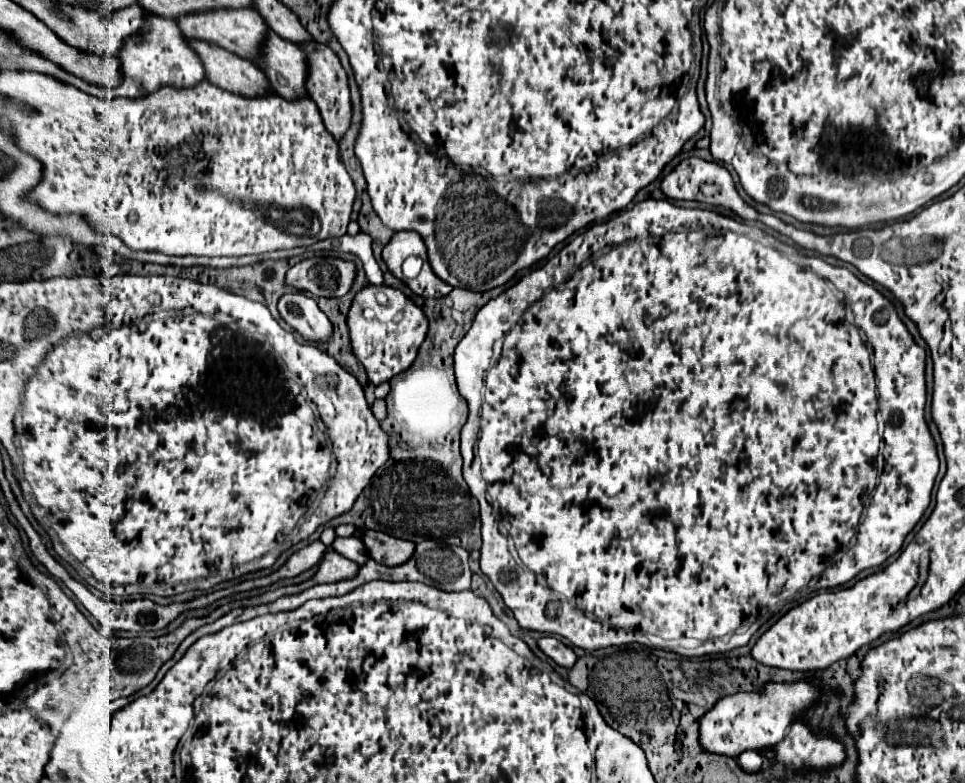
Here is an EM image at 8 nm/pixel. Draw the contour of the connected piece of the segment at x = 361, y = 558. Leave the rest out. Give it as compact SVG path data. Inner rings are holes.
M351 535L351 537L335 537L333 549L337 553L341 553L343 557L359 563L359 565L363 565L369 559L369 553L367 553L363 541L359 537L355 537L355 535Z

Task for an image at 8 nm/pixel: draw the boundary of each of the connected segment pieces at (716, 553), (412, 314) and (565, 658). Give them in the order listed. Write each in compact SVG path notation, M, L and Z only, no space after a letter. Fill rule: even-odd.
M645 199L645 201L641 201L641 203L637 203L637 205L635 205L635 207L633 207L633 209L631 209L631 211L625 211L625 213L619 213L619 215L613 215L613 217L611 217L611 219L607 219L607 221L603 221L603 223L595 223L595 225L591 225L591 227L587 227L587 229L585 229L585 231L579 231L579 233L577 233L577 235L575 235L575 239L571 239L571 241L569 241L569 243L567 243L567 245L563 245L563 249L561 249L561 251L557 251L557 253L553 253L553 257L551 257L551 259L547 259L547 261L545 261L545 263L543 263L543 265L539 265L539 267L535 267L535 269L529 269L529 271L527 271L527 273L525 273L525 275L523 275L523 277L521 277L521 279L519 279L519 281L517 281L517 283L515 283L515 285L513 285L513 287L509 287L509 289L507 289L507 291L503 291L503 293L501 293L501 295L499 295L499 297L495 297L495 299L491 299L491 301L489 301L489 303L487 303L487 305L483 305L483 307L481 307L481 309L479 309L479 311L477 311L477 315L475 315L475 319L473 319L473 325L471 325L471 329L469 329L469 331L467 331L467 335L465 335L465 337L463 337L463 339L461 339L461 341L459 341L459 345L457 345L457 349L455 349L455 377L457 377L457 385L459 385L459 391L461 391L461 395L463 395L463 397L465 397L465 399L467 399L467 403L469 403L469 419L467 419L467 423L465 423L465 425L463 425L463 429L461 429L461 455L462 455L462 458L463 458L463 461L465 461L465 463L463 463L463 470L462 470L462 473L463 473L463 477L464 477L464 479L465 479L465 481L466 481L466 483L467 483L467 485L468 485L468 487L469 487L469 491L470 491L470 493L471 493L471 494L472 494L472 495L473 495L473 496L474 496L474 497L477 497L477 499L479 499L479 507L481 507L481 535L483 535L483 545L481 545L481 559L479 559L479 565L481 565L481 571L483 571L483 573L485 573L485 575L487 575L487 577L489 577L489 581L491 581L491 583L493 583L493 585L495 585L495 589L497 589L497 591L499 591L499 595L501 595L501 597L503 597L503 601L505 601L505 605L507 605L507 607L509 607L509 609L511 609L511 611L513 611L513 615L515 615L515 619L517 619L517 623L519 623L519 627L523 627L523 629L533 629L533 631L541 631L541 633L555 633L555 635L561 635L561 637L565 637L565 639L567 639L567 641L571 641L571 643L573 643L573 645L577 645L577 647L581 647L581 649L587 649L587 651L595 651L595 649L603 649L603 647L609 647L609 645L627 645L627 643L633 643L633 641L635 641L635 643L643 643L643 645L647 645L647 647L659 647L659 649L671 649L671 651L675 651L675 653L679 653L679 655L687 655L687 657L693 657L693 655L707 655L707 653L727 653L727 651L731 651L731 649L735 649L735 647L741 647L741 645L747 645L747 641L749 641L749 639L751 639L751 635L753 635L753 633L755 633L755 631L757 631L757 629L759 629L759 627L761 627L761 625L763 625L763 623L765 623L765 621L769 621L769 619L771 619L771 617L773 617L773 615L775 615L775 613L779 613L779 609L781 609L781 607L783 607L783 605L787 605L787 603L793 603L793 601L797 601L797 597L799 597L799 595L801 595L801 593L803 593L803 587L805 587L805 589L807 589L807 593L811 593L811 591L819 591L819 589L831 589L831 587L837 587L837 585L843 585L843 583L847 583L847 581L851 581L851 579L853 579L853 577L855 577L855 575L857 575L857 573L861 573L861 571L863 571L863 569L871 569L871 567L879 567L879 565L883 565L883 563L885 563L885 561L887 561L887 559L889 559L889 557L891 557L891 555L893 555L893 553L897 553L897 551L899 551L899 549L901 549L901 545L903 545L903 539L905 539L905 537L907 537L907 533L909 533L909 531L911 531L911 529L913 529L913 527L915 527L915 525L917 525L917 521L919 521L919 519L921 519L921 517L923 517L923 513L925 513L925 509L927 509L927 507L929 507L929 501L931 501L931 489L933 489L933 483L935 483L935 477L937 477L937 471L939 471L939 457L937 457L937 445L935 445L935 441L933 441L933 437L931 437L931 433L929 433L929 427L927 427L927 421L925 421L925 401L927 401L927 387L925 387L925 377L923 377L923 347L919 347L919 345L917 345L917 343L915 343L915 339L913 339L913 335L911 335L911 333L909 333L909 331L907 331L907 327L905 327L905 323L903 323L903 321L901 321L901 319L899 319L899 315L897 315L897 309L895 309L895 305L893 305L893 303L891 303L891 301L889 301L889 299L887 299L887 297L883 297L883 295L881 295L881 293L879 293L879 291L877 291L877 289L875 289L875 287L873 287L873 285L867 285L867 283L865 283L865 281L861 281L861 279L859 279L859 277L857 277L857 275L853 275L853 273L851 273L851 271L849 271L849 269L845 269L845 267L833 267L833 265L829 265L829 263L825 263L825 261L824 261L824 260L823 260L823 259L821 259L821 258L817 258L817 257L816 257L816 256L804 256L804 255L801 255L801 252L800 252L800 251L797 251L797 249L793 249L793 247L789 247L789 245L785 245L785 243L781 243L781 241L779 241L779 239L775 239L775 237L771 237L771 235L767 235L767 233L765 233L765 232L764 232L764 231L763 231L763 230L761 230L761 229L757 229L757 227L749 227L749 225L745 225L745 223L744 223L744 222L743 222L743 221L738 221L738 220L735 220L735 219L734 219L734 218L731 218L731 217L729 217L729 216L726 216L726 215L723 215L723 214L721 214L721 213L719 213L719 212L717 212L717 211L714 211L714 210L710 210L710 209L702 209L702 208L683 208L683 207L678 207L678 206L675 206L675 205L674 205L674 204L672 204L672 203L671 203L671 202L669 202L669 201L655 201L655 199ZM535 285L553 285L553 289L549 289L549 293L545 293L545 297L541 297L541 301L535 301L535 295L533 295L533 293L535 293ZM501 333L505 333L505 337L503 337L503 349L501 349L501 355L499 355L499 359L497 359L497 363L495 363L495 365L491 365L491 359L492 359L492 356L493 356L493 343L495 343L495 341L497 341L497 337L501 337ZM867 350L871 350L871 353L872 353L872 355L875 355L875 359L872 359L872 360L873 360L873 361L872 361L872 364L871 364L871 359L869 359L869 355L867 355ZM573 353L583 353L583 357L579 357L579 359L581 359L581 361L579 361L579 369L577 369L577 357L575 357L575 361L573 361ZM573 363L575 363L575 371L573 371L573 373L571 373L571 375L567 375L567 377L563 377L563 381L561 381L561 373L569 373L569 369L573 369ZM875 374L876 374L876 378L877 378L877 381L879 381L879 383L877 383L877 387L879 387L879 411L877 411L877 387L875 387ZM875 413L879 413L879 421L881 421L881 423L883 423L883 429L885 429L885 431L883 431L883 445L881 445L881 455L883 455L883 459L885 459L885 467L883 467L883 471L881 471L881 475L879 475L879 483L877 483L877 487L875 487L875 491L873 491L873 483L875 483L875 481L877 481L877 469L875 469L875 457L877 457L877 453L879 453L879 443L881 443L881 437L879 437L879 433L877 433L877 419L875 419ZM807 423L813 423L813 429L809 429L809 443L807 443L807 445L805 445L805 425L807 425ZM478 439L479 439L479 459L481 459L481 471L483 471L483 477L485 477L485 479L483 479L483 478L482 478L482 477L481 477L481 476L480 476L480 477L479 477L479 475L481 475L481 471L477 471L477 469L475 469L475 467L473 467L473 459L475 459L475 453L473 453L473 445L475 445L475 443L477 443L477 440L478 440ZM867 487L869 487L869 493L871 493L871 491L873 491L873 499L871 499L871 505L869 505L869 507L867 507L867 511L865 511L865 515L863 515L863 519L861 519L861 513L863 513L863 509L865 509L865 495L867 495ZM495 515L497 515L497 517L499 517L499 519L501 519L501 523L503 523L503 527L505 527L505 529L507 529L507 535L509 535L509 537L513 537L513 541L515 541L515 545L517 545L517 553L519 553L519 559L521 559L521 563L523 563L523 565L525 565L525 567L523 567L523 565L517 565L517 563L515 563L515 559L513 559L513 557L511 557L511 553L509 553L509 551L501 551L501 531L499 531L499 529L497 529L497 519L495 519ZM855 531L857 531L857 543L853 543L853 549L849 549L849 543L851 543L851 537L853 537L853 535L855 535ZM757 609L759 609L759 625L749 625L749 627L747 627L747 629L745 629L745 631L741 631L741 635L739 635L739 637L741 637L741 639L735 639L735 633L737 633L737 631L739 631L739 629L741 629L741 627L743 627L743 625L745 625L745 623L751 623L751 621L757 621ZM725 635L729 635L729 639L727 639L727 641L723 641L723 639L721 639L721 637L725 637ZM679 637L691 637L691 639L699 639L699 641L703 641L703 643L701 643L701 645L699 645L699 647L695 647L695 649L685 649L685 647L669 647L669 641L673 641L673 639L679 639Z
M369 283L361 289L361 293L357 293L351 303L347 327L353 353L363 363L369 381L373 385L381 385L383 381L389 381L393 375L405 371L413 363L413 359L417 357L417 349L427 335L427 317L403 291L387 285L377 287ZM397 311L403 311L403 319L399 323L395 321Z
M541 637L539 641L537 641L537 645L539 645L539 649L547 655L547 657L551 657L557 665L561 665L561 667L571 667L573 663L575 663L575 653L573 653L573 649L571 647L567 647L565 643L561 643L559 639L555 639L555 637Z

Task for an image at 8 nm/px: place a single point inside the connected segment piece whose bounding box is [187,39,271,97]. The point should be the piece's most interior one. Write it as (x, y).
(226, 70)

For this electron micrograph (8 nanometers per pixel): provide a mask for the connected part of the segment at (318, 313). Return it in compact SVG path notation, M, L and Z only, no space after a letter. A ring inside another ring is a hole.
M283 295L279 299L279 313L281 319L291 325L291 329L295 329L305 341L323 343L333 333L333 323L307 295Z

